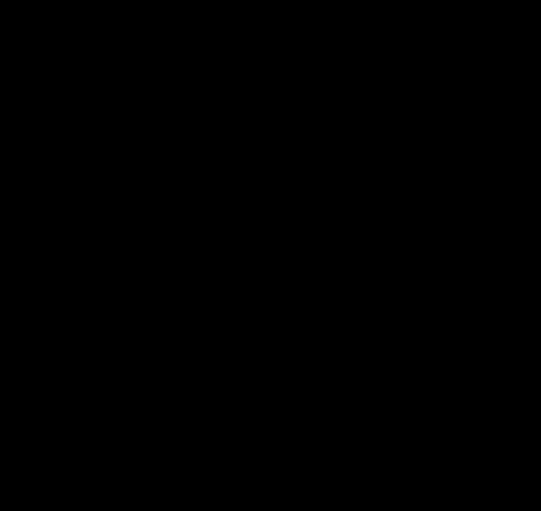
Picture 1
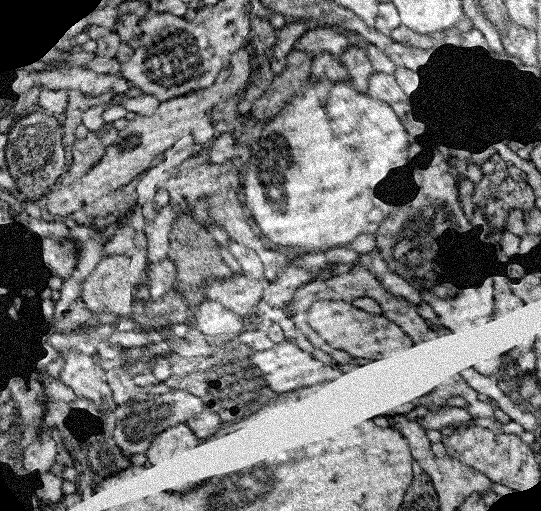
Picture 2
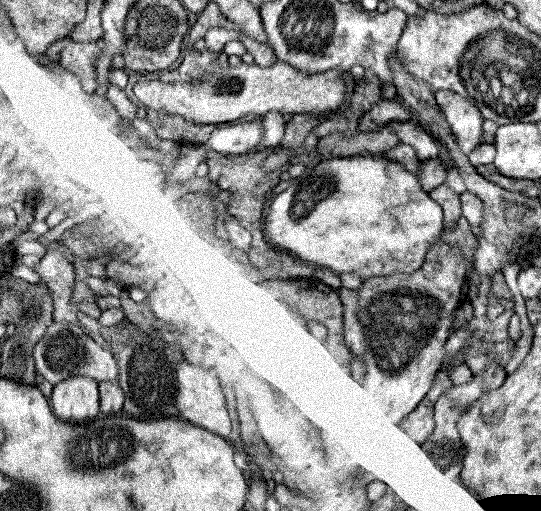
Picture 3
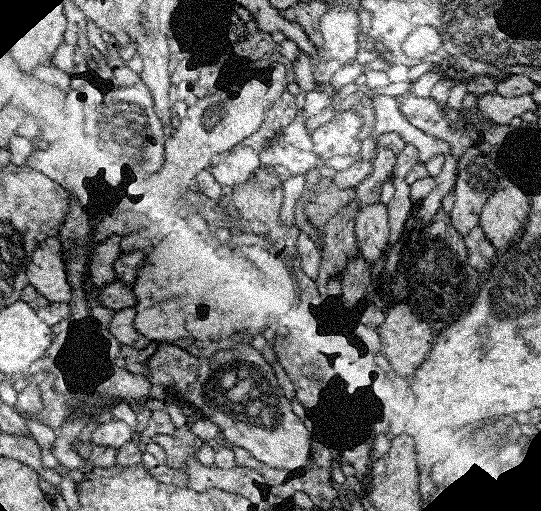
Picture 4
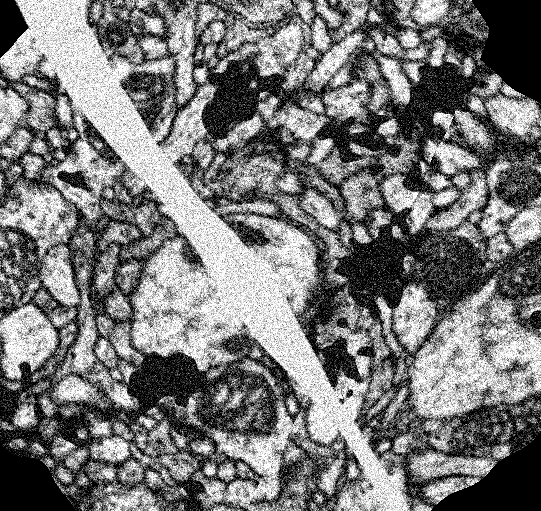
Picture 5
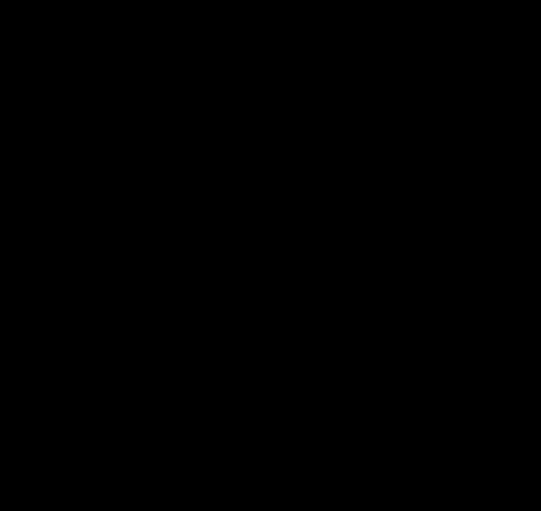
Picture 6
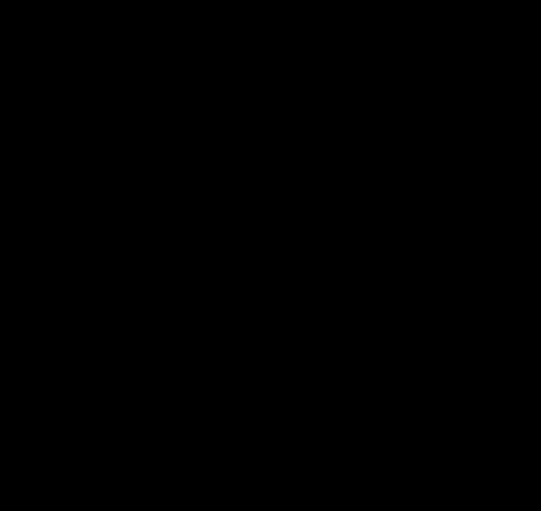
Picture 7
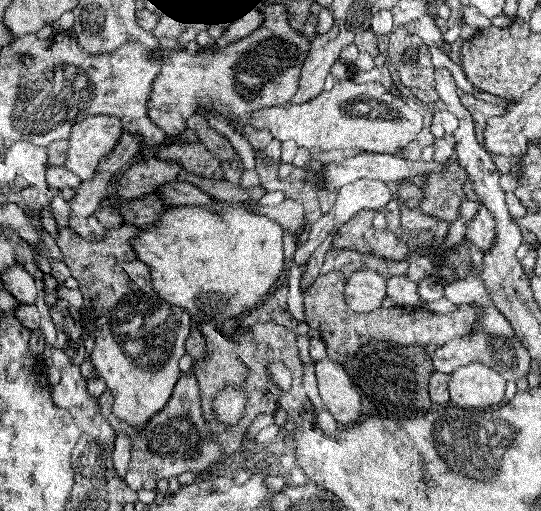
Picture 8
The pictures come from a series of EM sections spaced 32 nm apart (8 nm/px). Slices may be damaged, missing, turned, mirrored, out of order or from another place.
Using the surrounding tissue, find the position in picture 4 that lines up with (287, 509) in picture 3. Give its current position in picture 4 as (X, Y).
(385, 437)

